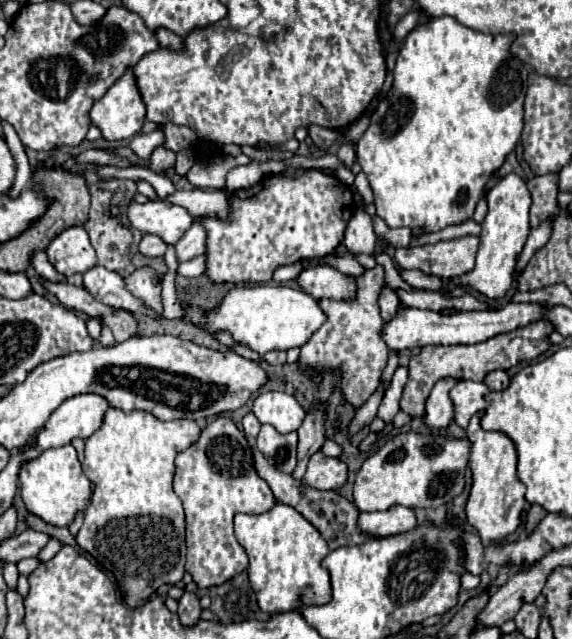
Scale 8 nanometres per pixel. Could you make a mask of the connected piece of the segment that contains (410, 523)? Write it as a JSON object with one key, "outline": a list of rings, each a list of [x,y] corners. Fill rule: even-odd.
{"outline":[[[390,506],[382,512],[362,512],[358,518],[358,530],[374,534],[374,536],[394,536],[402,532],[410,532],[410,528],[418,528],[416,516],[410,520],[412,510],[406,506]]]}

